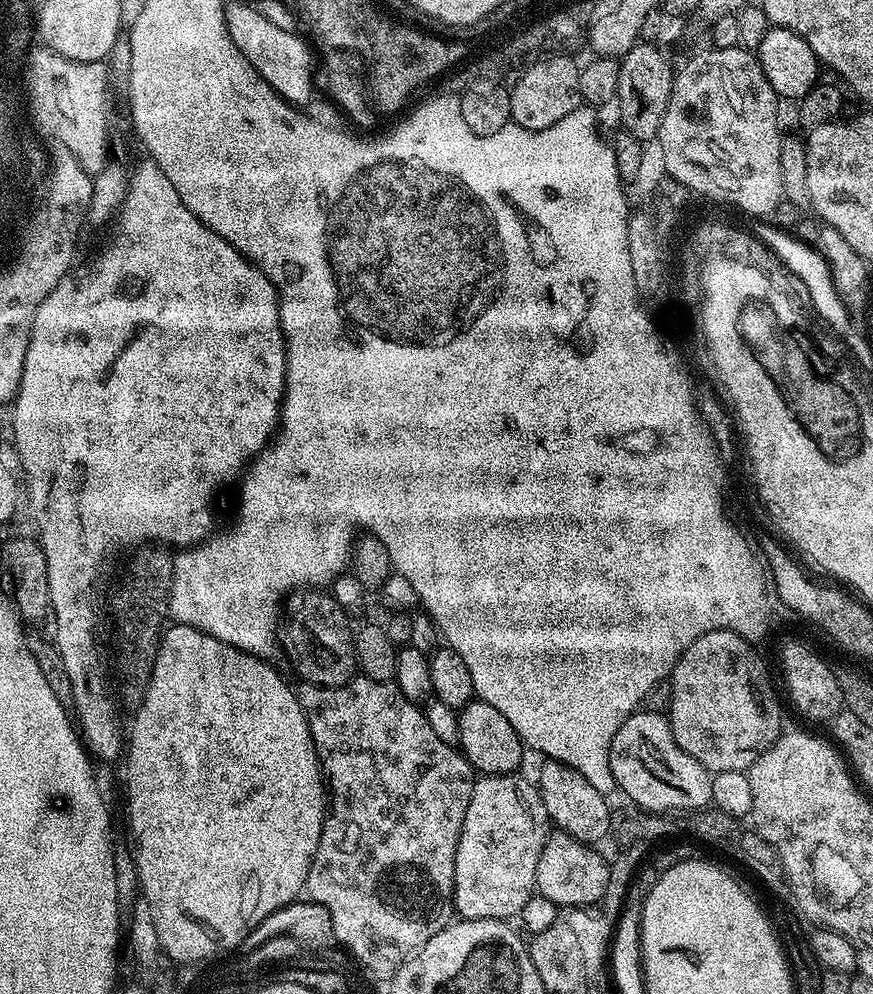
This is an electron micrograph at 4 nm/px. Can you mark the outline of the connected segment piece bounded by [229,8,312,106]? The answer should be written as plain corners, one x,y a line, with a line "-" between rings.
258,9
244,10
240,14
240,26
229,25
234,46
246,54
250,66
266,78
266,82
289,104
308,106
312,100
312,52
308,44
295,31
287,32
276,26
268,14

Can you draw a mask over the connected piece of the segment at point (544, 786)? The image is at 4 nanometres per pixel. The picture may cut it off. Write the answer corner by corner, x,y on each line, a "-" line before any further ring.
545,759
543,763
538,787
549,821
567,836
573,836
575,840
589,846
595,845
595,840
607,837
612,812
608,809
605,793
594,790
594,786
590,786
590,782
586,782
586,778
582,778
582,774
578,774
578,770
570,766
549,759

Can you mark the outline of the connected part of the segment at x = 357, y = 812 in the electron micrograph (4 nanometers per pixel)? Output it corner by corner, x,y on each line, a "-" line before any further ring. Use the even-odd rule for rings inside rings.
363,674
357,675
343,688
323,688
317,684
301,683
298,688
300,705
316,747
316,756
320,759
320,767
326,777
326,788
330,793
330,803
326,808
322,834
318,838
318,850
312,859
308,871
306,896
309,901
321,904
330,912
333,923
335,943
345,944
364,968
370,966
376,972
385,972
389,978
400,969
402,958
415,954
424,947
434,934
447,928
454,916
454,897
456,895
456,847
462,834
462,822
466,818
466,806
470,806
470,794
474,783
474,769
464,753
453,745
442,742
434,730
430,730
427,715
412,701
407,700
395,683
374,682

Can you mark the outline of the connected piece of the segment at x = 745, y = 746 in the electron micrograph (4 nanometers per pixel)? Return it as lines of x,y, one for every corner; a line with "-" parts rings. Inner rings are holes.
714,630
710,634
702,634
702,638
695,640
691,646
684,651
680,661
672,667
672,675
670,677
672,705
669,706
666,713
668,723
672,725
672,733
678,742
678,746
682,746
682,750
686,750
686,754
690,754
690,758
694,758
703,768
708,769
709,773
712,774
725,772
726,770
747,772
748,769
751,768
752,763
782,734
782,727
780,728
780,704
776,701
776,692
772,689
772,680
768,677
768,668
764,665
763,658
752,648
755,647
736,632

